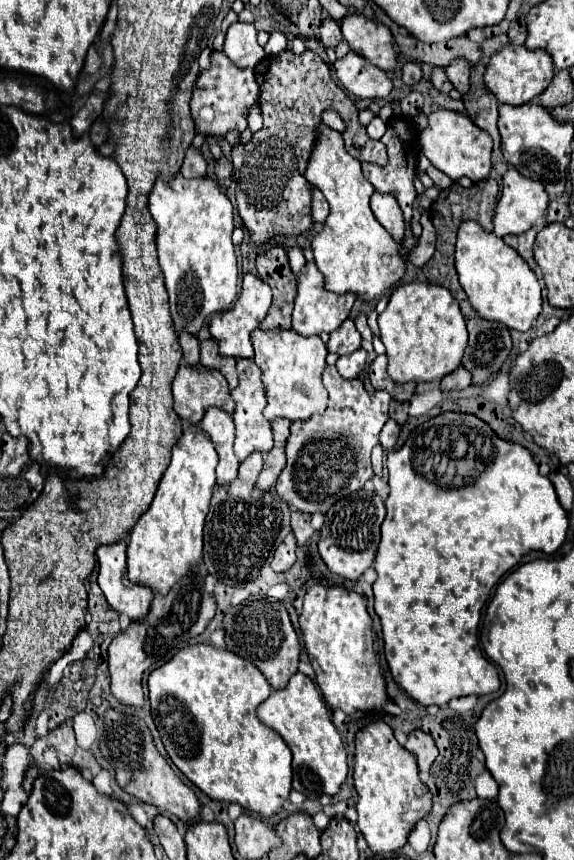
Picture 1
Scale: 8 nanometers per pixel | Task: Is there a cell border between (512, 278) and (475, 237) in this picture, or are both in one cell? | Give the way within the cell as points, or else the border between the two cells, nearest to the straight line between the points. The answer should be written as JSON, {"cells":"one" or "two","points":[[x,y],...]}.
{"cells":"one","points":[[488,261]]}

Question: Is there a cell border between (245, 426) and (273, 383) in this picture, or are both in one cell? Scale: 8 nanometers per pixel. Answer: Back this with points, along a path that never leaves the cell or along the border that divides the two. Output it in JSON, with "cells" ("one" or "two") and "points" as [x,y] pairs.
{"cells":"two","points":[[254,358],[255,364],[260,368],[261,384],[263,384],[266,392],[267,405],[263,410],[263,414],[265,420],[271,422]]}

